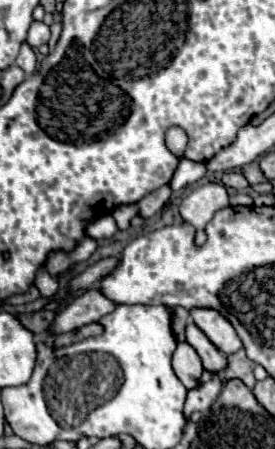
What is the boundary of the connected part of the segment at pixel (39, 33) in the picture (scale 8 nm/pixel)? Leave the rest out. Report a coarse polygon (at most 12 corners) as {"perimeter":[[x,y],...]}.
{"perimeter":[[32,22],[26,42],[32,48],[50,40],[44,22]]}

